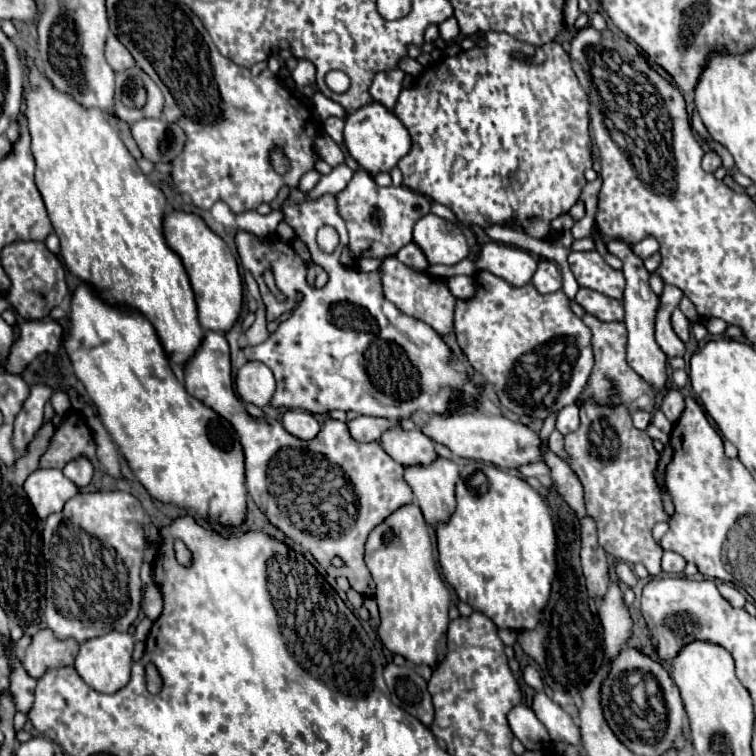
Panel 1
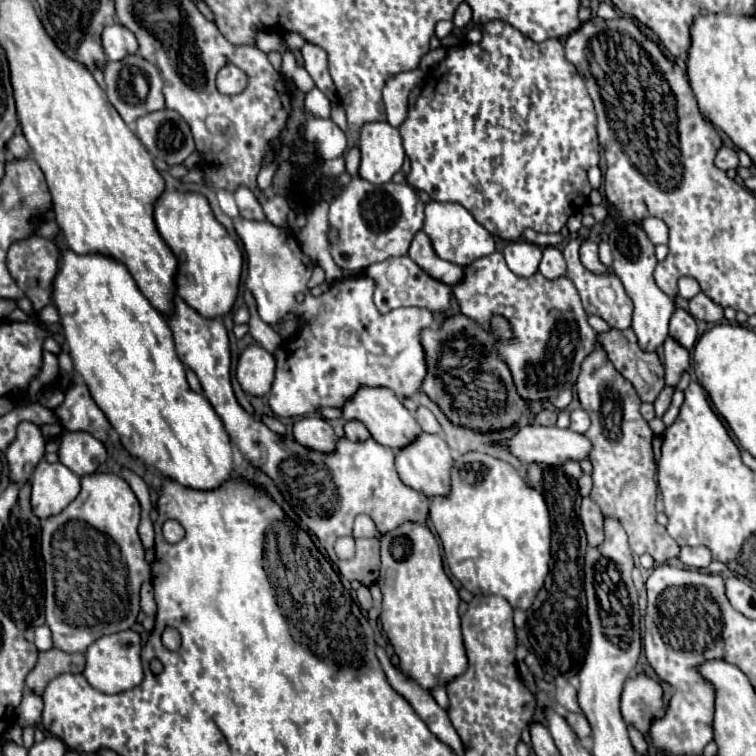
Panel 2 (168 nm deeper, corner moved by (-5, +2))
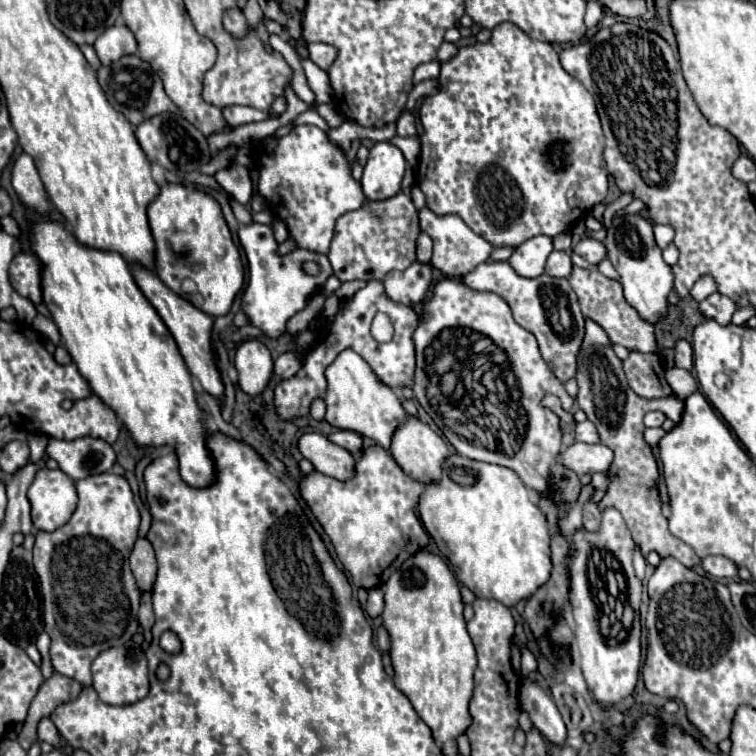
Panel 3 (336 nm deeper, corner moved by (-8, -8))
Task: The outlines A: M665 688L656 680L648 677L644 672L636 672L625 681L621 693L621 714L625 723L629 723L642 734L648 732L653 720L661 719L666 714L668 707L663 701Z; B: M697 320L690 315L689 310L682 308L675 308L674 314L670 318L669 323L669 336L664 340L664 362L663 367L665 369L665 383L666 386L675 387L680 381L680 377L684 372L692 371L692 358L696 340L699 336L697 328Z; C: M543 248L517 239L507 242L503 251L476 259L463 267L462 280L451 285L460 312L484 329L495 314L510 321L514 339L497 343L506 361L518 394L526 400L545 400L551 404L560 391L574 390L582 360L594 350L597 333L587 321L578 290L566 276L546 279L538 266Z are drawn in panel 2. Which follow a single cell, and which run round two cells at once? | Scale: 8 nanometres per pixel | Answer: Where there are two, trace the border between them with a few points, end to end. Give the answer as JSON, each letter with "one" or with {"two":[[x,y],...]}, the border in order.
{"A":"one","B":{"two":[[668,336],[674,338],[691,353]]},"C":{"two":[[502,251],[507,266],[519,276],[529,276],[538,271]]}}

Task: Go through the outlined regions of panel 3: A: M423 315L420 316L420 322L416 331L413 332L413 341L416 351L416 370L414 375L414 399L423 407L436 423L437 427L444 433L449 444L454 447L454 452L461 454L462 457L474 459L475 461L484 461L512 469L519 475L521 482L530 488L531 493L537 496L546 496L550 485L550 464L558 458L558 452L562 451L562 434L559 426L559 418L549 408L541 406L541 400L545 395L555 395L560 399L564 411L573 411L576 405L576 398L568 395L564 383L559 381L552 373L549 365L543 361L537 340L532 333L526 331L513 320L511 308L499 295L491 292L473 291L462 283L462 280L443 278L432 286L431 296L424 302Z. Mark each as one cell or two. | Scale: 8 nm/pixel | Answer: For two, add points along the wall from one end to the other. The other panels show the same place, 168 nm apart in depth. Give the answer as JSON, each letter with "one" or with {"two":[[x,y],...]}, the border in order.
{"A":"one"}

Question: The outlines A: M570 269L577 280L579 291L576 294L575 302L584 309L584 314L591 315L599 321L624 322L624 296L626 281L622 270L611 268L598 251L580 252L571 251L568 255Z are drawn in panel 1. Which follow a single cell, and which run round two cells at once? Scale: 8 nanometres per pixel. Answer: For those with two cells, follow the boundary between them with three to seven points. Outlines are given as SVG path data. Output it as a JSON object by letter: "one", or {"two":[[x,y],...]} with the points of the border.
{"A":{"two":[[579,288],[590,288],[621,301]]}}

